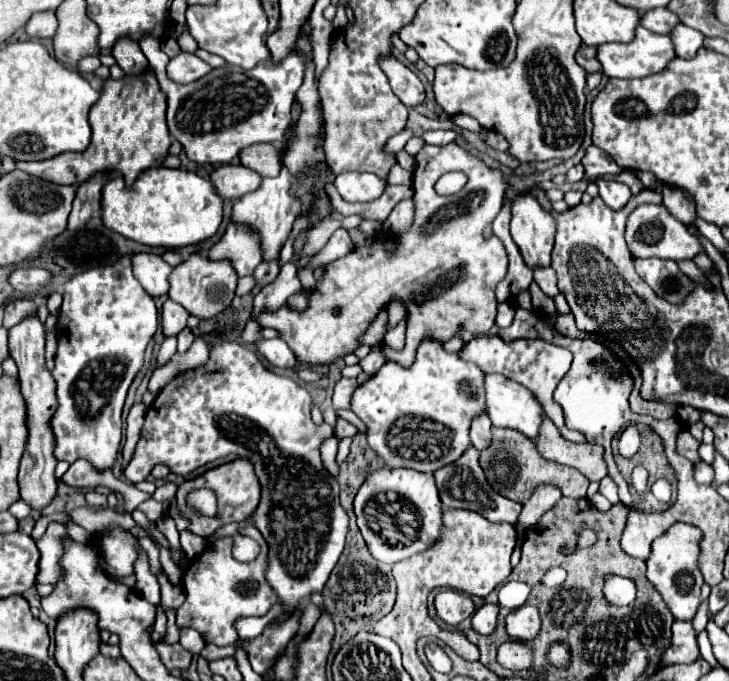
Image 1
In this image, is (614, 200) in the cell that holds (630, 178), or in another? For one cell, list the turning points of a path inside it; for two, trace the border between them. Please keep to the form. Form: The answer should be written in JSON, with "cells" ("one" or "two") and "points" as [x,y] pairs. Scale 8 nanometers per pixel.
{"cells":"two","points":[[600,177],[601,179],[614,180],[625,183],[626,185],[628,185],[628,187],[630,187],[631,192],[633,194]]}

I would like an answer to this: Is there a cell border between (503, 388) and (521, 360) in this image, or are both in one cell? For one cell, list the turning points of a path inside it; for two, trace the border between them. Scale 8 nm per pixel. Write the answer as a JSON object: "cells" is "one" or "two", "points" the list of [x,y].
{"cells":"two","points":[[487,374],[503,375],[533,391],[545,409],[547,418]]}

